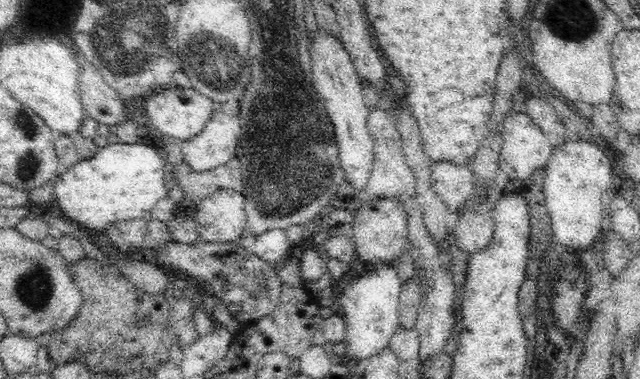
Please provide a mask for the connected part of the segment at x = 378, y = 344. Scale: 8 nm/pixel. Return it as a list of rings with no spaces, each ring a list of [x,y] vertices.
[[[381,263],[341,287],[336,300],[343,309],[347,331],[344,339],[346,359],[361,363],[389,348],[389,341],[400,326],[398,308],[402,284],[397,269],[390,263]]]

